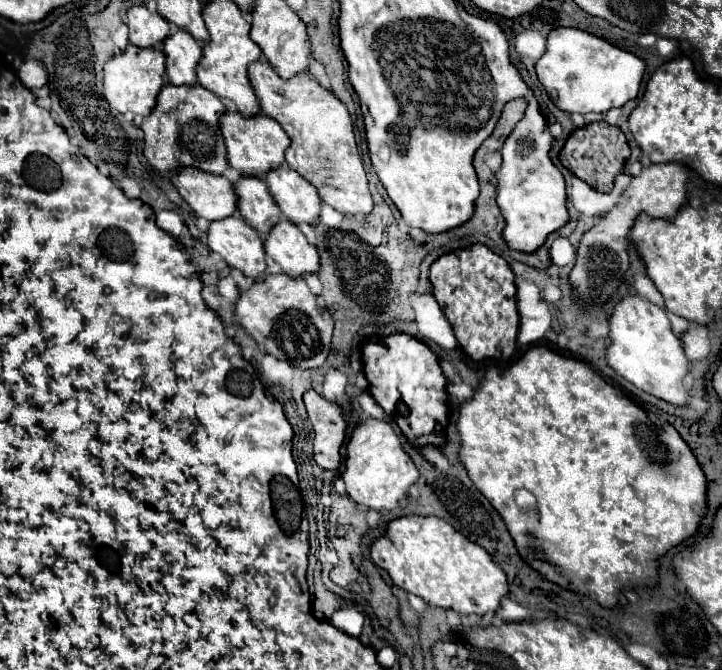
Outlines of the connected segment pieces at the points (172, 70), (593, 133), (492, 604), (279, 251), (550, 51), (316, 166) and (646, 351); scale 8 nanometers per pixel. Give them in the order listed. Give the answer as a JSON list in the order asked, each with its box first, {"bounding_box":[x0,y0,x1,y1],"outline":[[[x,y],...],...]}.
[{"bounding_box":[162,31,202,85],"outline":[[[176,31],[162,45],[166,53],[166,75],[172,85],[196,85],[196,67],[202,59],[202,47],[186,33]]]},{"bounding_box":[560,121,630,193],"outline":[[[604,121],[590,123],[582,129],[576,129],[560,151],[560,161],[566,169],[570,169],[578,179],[586,181],[592,189],[600,193],[610,193],[614,187],[616,175],[624,171],[624,163],[630,155],[630,147],[626,143],[624,133],[618,127],[612,127]]]},{"bounding_box":[370,515,508,615],"outline":[[[408,515],[394,519],[386,533],[370,547],[370,555],[378,567],[388,571],[394,585],[458,615],[496,613],[502,597],[508,595],[506,575],[488,551],[468,541],[440,517]]]},{"bounding_box":[264,219,320,279],"outline":[[[288,219],[274,225],[274,229],[270,231],[270,237],[266,237],[264,249],[268,255],[267,273],[284,273],[296,279],[308,273],[316,273],[320,269],[318,251],[306,241],[300,229],[294,227],[294,223],[290,223]]]},{"bounding_box":[536,27,646,115],"outline":[[[572,27],[552,29],[548,33],[546,51],[536,63],[538,81],[542,83],[542,87],[546,89],[550,99],[554,101],[554,105],[560,111],[580,113],[580,115],[606,113],[608,109],[622,107],[624,103],[634,99],[638,95],[638,91],[640,91],[640,81],[642,81],[644,69],[646,69],[646,63],[640,57],[636,57],[636,55],[632,55],[632,53],[628,53],[628,51],[616,47],[616,45],[610,45],[608,41],[604,41],[604,39],[600,39],[600,37],[596,37],[596,35],[588,33],[588,31],[572,29]]]},{"bounding_box":[248,61,372,215],"outline":[[[256,61],[248,69],[250,83],[256,91],[260,109],[266,117],[278,121],[286,135],[292,139],[286,151],[286,163],[298,171],[308,183],[318,187],[324,203],[334,207],[344,215],[370,213],[372,195],[368,189],[366,171],[358,155],[352,119],[344,103],[308,73],[296,75],[290,81],[280,79],[268,61]]]},{"bounding_box":[606,295,690,407],"outline":[[[638,295],[626,297],[612,309],[610,339],[612,345],[606,351],[606,361],[618,375],[628,379],[638,389],[658,399],[664,399],[676,407],[688,405],[690,389],[686,387],[684,379],[690,371],[690,363],[684,355],[680,339],[672,333],[672,325],[666,311]]]}]

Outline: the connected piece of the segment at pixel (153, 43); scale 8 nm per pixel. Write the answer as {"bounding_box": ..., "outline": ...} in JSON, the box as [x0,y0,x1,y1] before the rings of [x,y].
{"bounding_box":[126,5,170,47],"outline":[[[136,5],[126,13],[130,43],[136,47],[158,47],[170,35],[170,23],[158,15],[150,13],[146,5]]]}

